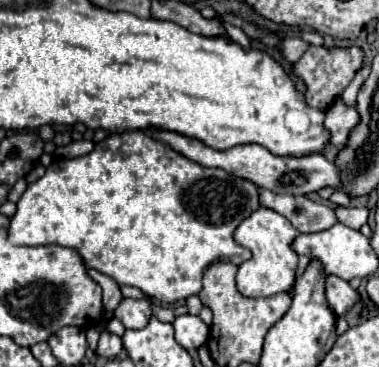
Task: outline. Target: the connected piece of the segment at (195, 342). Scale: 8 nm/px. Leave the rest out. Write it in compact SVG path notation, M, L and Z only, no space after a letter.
M178 316L172 326L176 332L176 342L186 350L196 350L208 340L208 326L200 320L200 316Z

